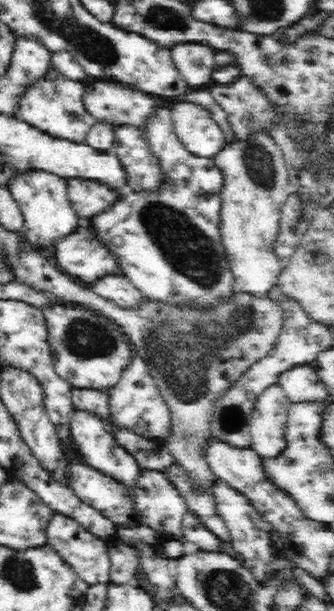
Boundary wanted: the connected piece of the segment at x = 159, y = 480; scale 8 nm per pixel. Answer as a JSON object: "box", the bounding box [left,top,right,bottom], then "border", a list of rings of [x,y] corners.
{"box":[135,470,191,540],"border":[[[144,470],[143,476],[137,482],[136,491],[135,511],[138,513],[139,523],[149,526],[164,538],[181,540],[181,536],[184,536],[184,518],[191,510],[181,493],[167,480],[163,471]]]}

